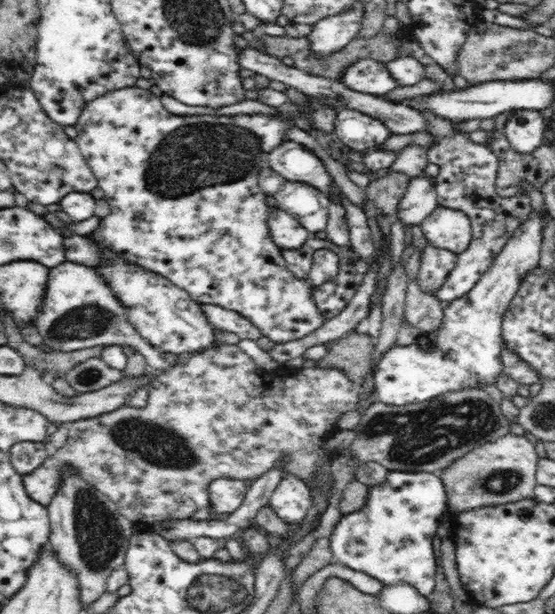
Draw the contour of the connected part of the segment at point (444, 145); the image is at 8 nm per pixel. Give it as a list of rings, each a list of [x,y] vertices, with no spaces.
[[[428,110],[419,112],[427,123],[427,132],[438,139],[437,143],[426,149],[429,162],[439,166],[439,173],[434,178],[438,203],[440,206],[463,211],[471,221],[473,236],[470,247],[457,255],[454,270],[450,271],[442,287],[438,287],[438,291],[434,293],[441,302],[447,303],[463,297],[474,288],[498,257],[512,232],[530,217],[533,207],[530,196],[526,193],[514,197],[497,195],[495,177],[498,160],[488,144],[470,142],[468,134],[458,131],[454,126],[458,122],[446,120]]]

